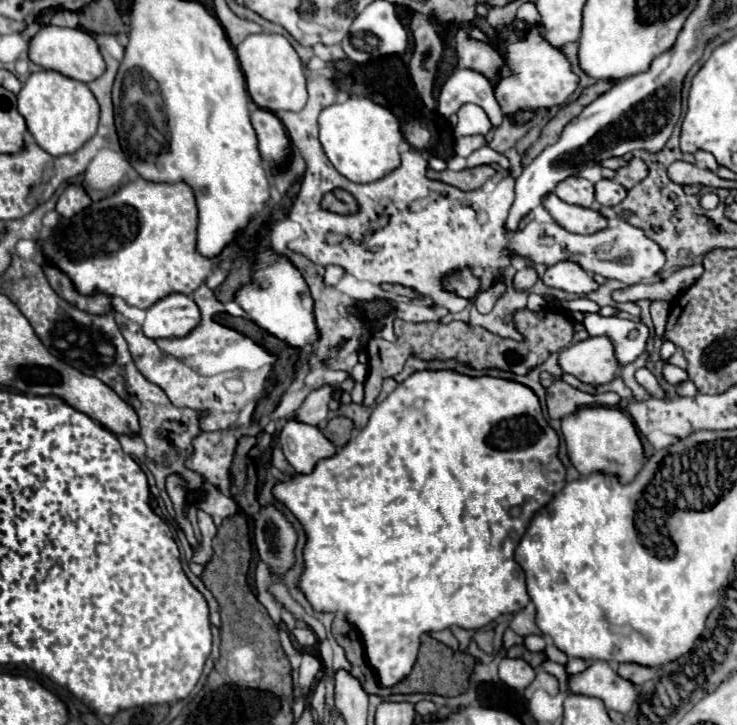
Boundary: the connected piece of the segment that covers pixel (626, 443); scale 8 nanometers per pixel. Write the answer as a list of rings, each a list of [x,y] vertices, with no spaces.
[[[581,408],[563,418],[561,430],[567,444],[567,454],[583,476],[589,476],[591,472],[611,472],[613,476],[619,476],[623,484],[629,484],[639,474],[639,468],[643,468],[645,454],[641,438],[633,420],[619,408]]]

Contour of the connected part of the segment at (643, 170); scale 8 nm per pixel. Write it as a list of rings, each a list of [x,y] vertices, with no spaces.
[[[633,158],[627,166],[623,166],[623,168],[617,170],[617,178],[615,180],[629,190],[635,184],[639,184],[643,180],[643,176],[647,176],[647,172],[649,172],[647,164],[643,164],[641,158]]]

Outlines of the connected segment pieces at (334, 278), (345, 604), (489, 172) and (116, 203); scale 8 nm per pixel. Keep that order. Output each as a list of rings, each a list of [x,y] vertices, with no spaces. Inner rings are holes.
[[[327,266],[324,273],[324,283],[329,287],[336,286],[344,274],[345,271],[340,266]]]
[[[423,370],[413,372],[381,404],[375,406],[369,424],[349,440],[341,454],[321,460],[311,474],[297,474],[289,482],[279,482],[273,488],[273,496],[295,514],[307,532],[305,574],[301,580],[301,590],[307,600],[317,612],[343,612],[345,618],[361,632],[367,660],[375,668],[379,684],[393,686],[411,672],[419,648],[419,636],[423,632],[445,630],[451,626],[477,630],[499,616],[521,612],[529,604],[531,598],[525,588],[525,572],[515,562],[513,554],[535,512],[543,508],[543,504],[549,504],[563,484],[565,466],[559,458],[559,434],[551,428],[539,406],[537,394],[529,386],[497,376],[467,376],[457,370]],[[515,506],[521,508],[517,518],[511,516],[511,508]]]
[[[475,166],[475,168],[465,168],[465,170],[459,170],[459,172],[453,172],[453,170],[441,170],[441,172],[435,172],[435,170],[427,170],[427,176],[431,180],[441,180],[445,184],[451,184],[459,190],[477,190],[481,188],[491,176],[495,174],[495,170],[491,166]]]
[[[137,178],[135,182],[127,182],[125,186],[121,186],[121,190],[113,196],[91,204],[75,218],[61,218],[61,224],[53,230],[53,234],[41,240],[39,250],[45,260],[59,266],[73,280],[75,288],[81,294],[91,294],[93,290],[99,290],[103,294],[123,298],[129,306],[149,308],[151,304],[159,302],[163,296],[169,296],[173,292],[191,296],[201,286],[201,282],[207,280],[213,268],[217,268],[225,260],[231,260],[239,252],[241,238],[223,248],[223,252],[215,258],[201,256],[195,248],[197,222],[199,216],[195,194],[189,184],[155,184],[151,180]]]

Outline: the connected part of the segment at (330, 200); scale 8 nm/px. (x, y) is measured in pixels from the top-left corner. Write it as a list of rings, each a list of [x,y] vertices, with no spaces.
[[[327,194],[327,196],[323,198],[323,208],[333,210],[333,212],[339,212],[339,214],[349,214],[349,212],[355,212],[355,206],[341,202],[341,200],[339,200],[339,198],[335,198],[333,194]]]

